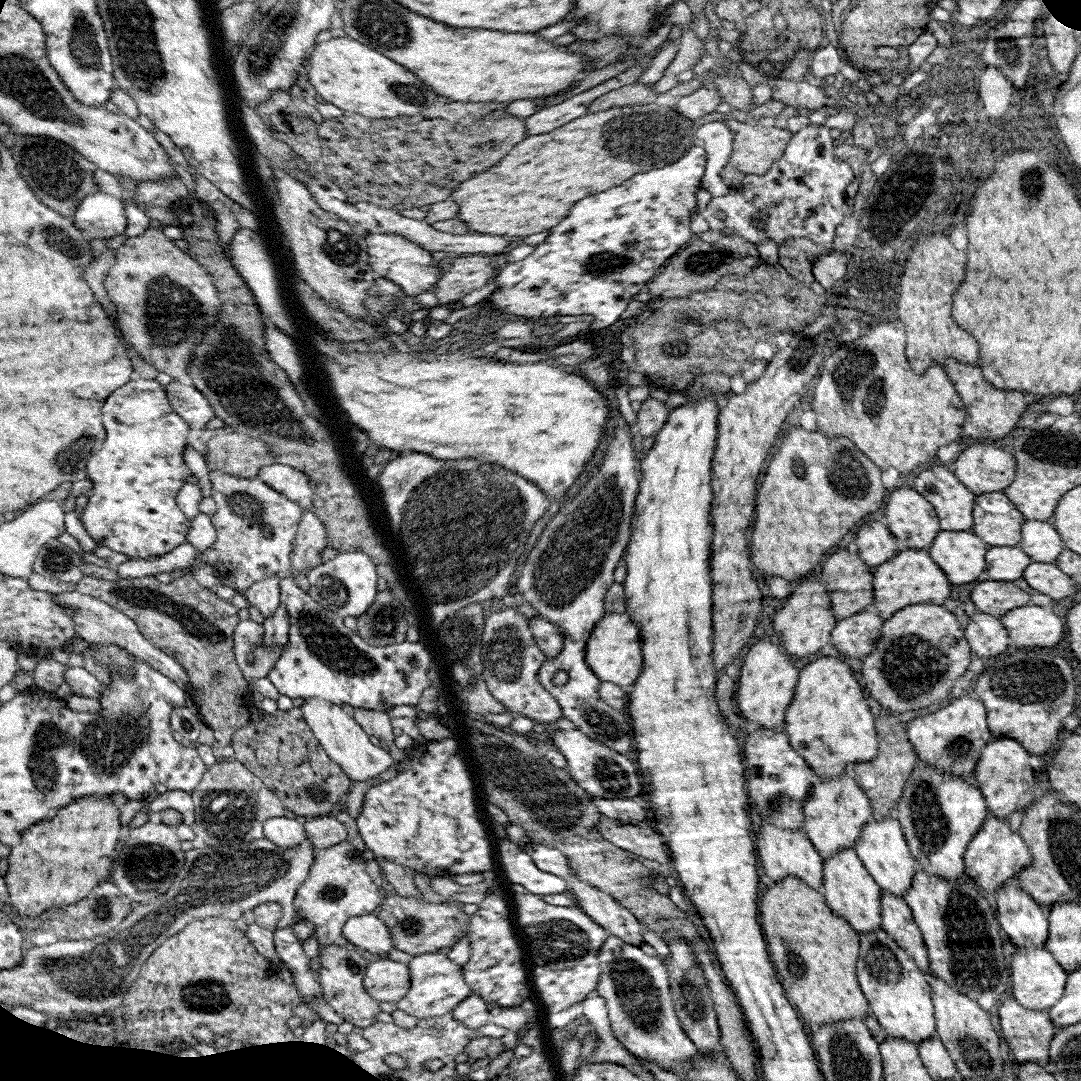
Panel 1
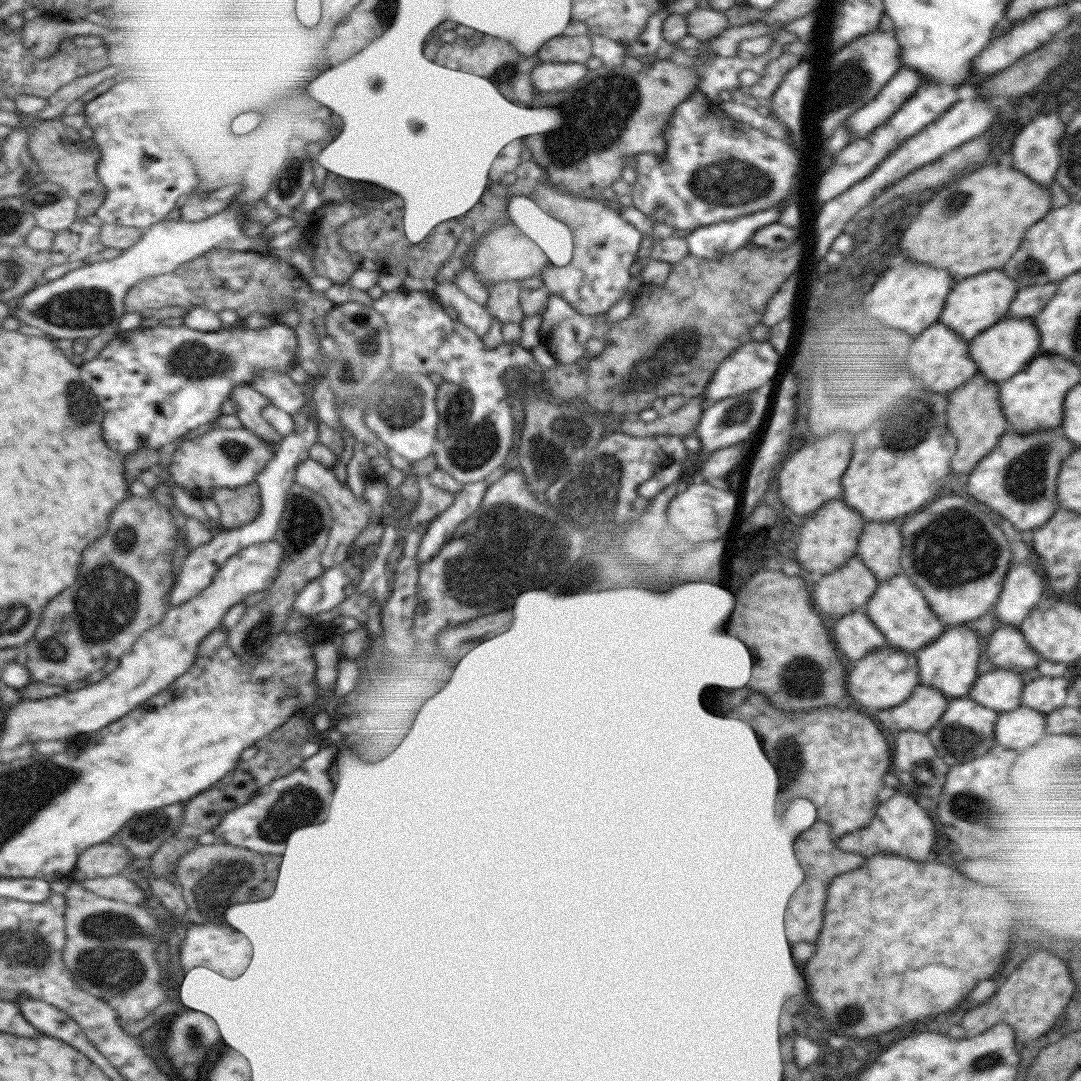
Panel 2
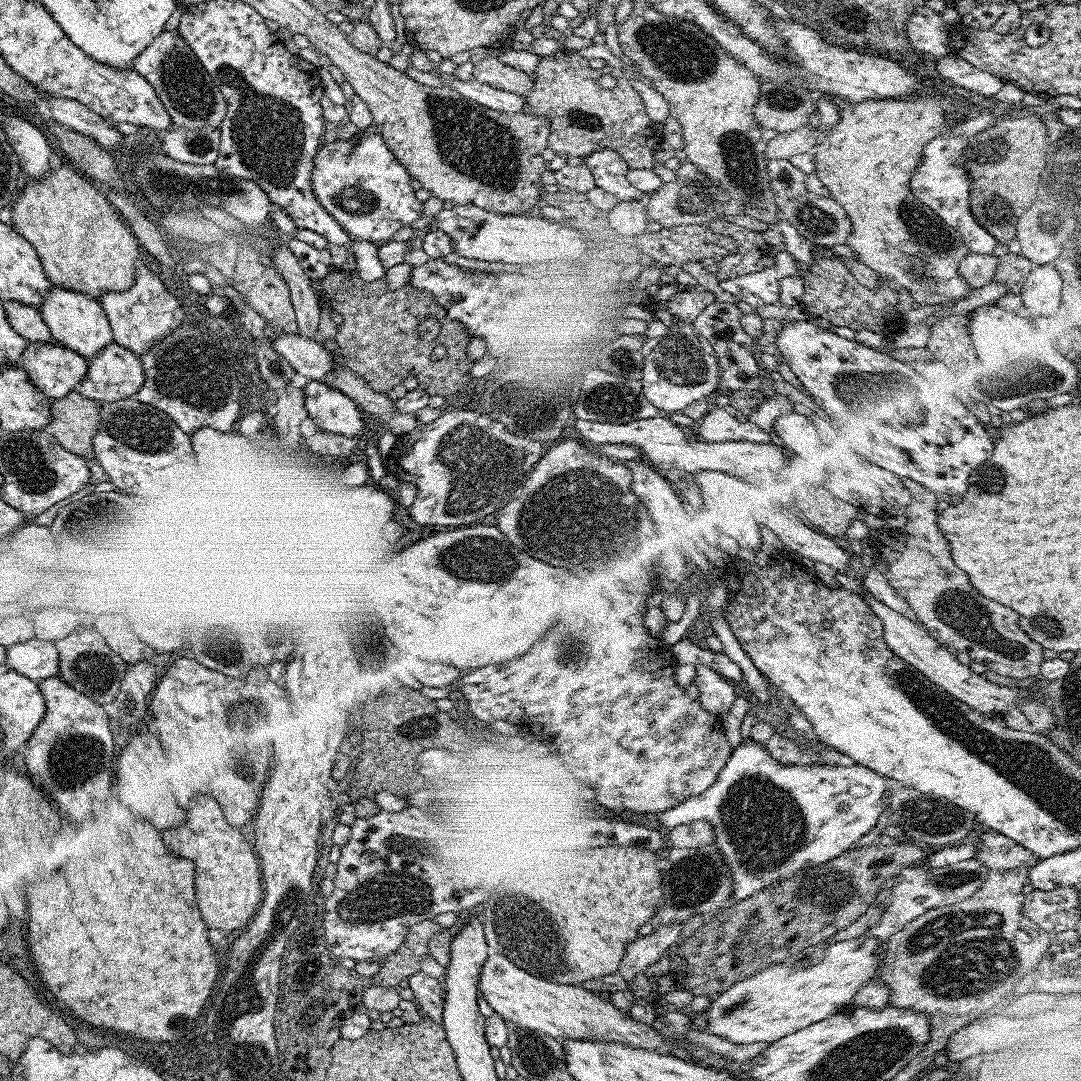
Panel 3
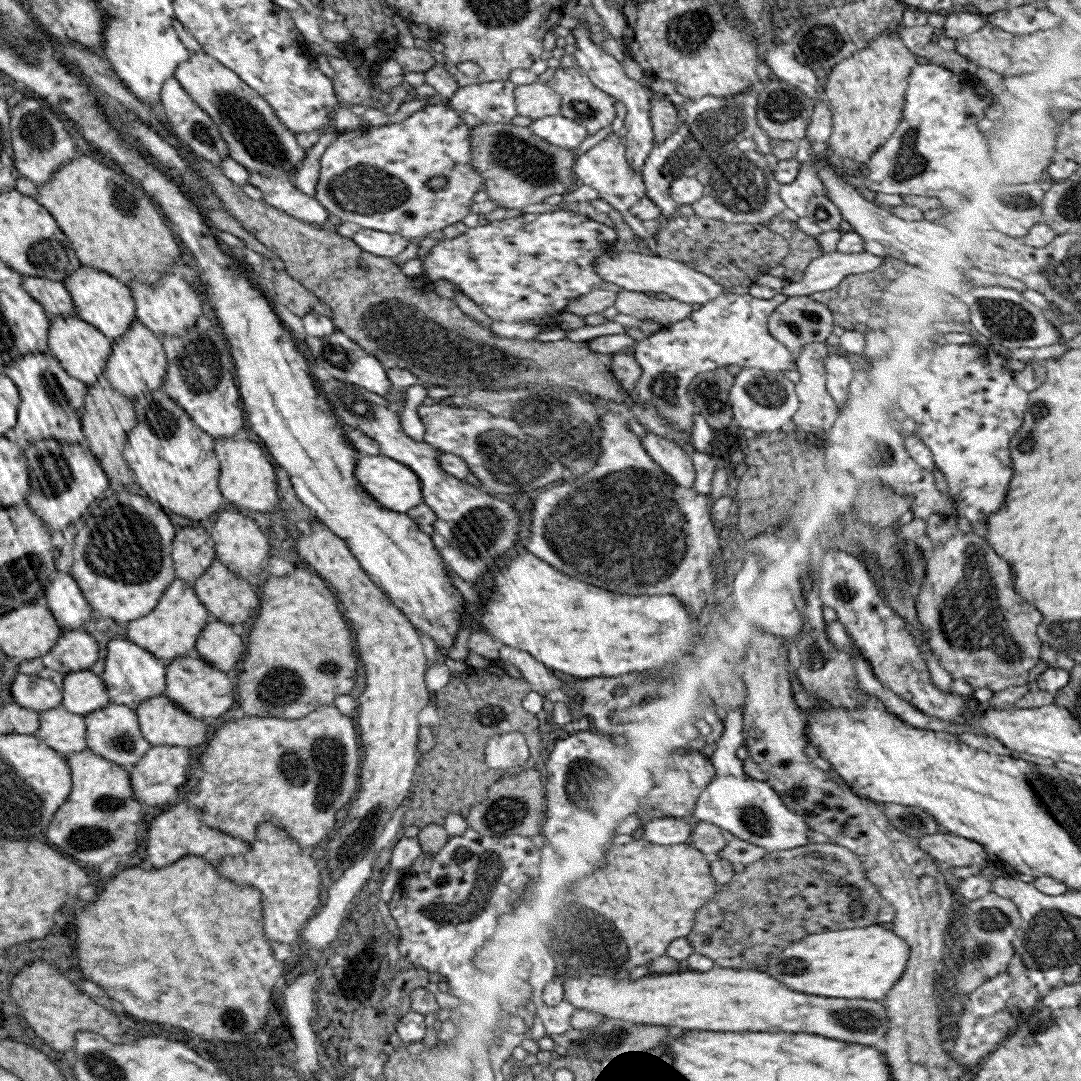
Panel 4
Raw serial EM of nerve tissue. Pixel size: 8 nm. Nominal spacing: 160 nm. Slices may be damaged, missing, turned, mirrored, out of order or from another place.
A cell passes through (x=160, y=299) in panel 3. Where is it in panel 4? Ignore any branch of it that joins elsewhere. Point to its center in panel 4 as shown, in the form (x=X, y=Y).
(x=172, y=306)

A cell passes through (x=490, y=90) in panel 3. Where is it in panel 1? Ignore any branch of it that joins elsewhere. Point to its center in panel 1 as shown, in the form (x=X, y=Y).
(x=368, y=933)

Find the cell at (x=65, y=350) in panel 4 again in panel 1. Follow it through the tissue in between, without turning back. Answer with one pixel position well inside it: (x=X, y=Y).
(x=881, y=847)

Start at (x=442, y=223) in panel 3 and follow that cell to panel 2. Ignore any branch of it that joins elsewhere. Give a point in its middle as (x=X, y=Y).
(x=523, y=248)

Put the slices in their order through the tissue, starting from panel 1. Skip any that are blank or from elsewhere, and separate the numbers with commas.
1, 4, 2, 3

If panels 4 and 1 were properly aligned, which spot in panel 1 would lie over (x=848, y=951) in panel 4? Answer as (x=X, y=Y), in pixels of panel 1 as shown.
(x=369, y=95)

